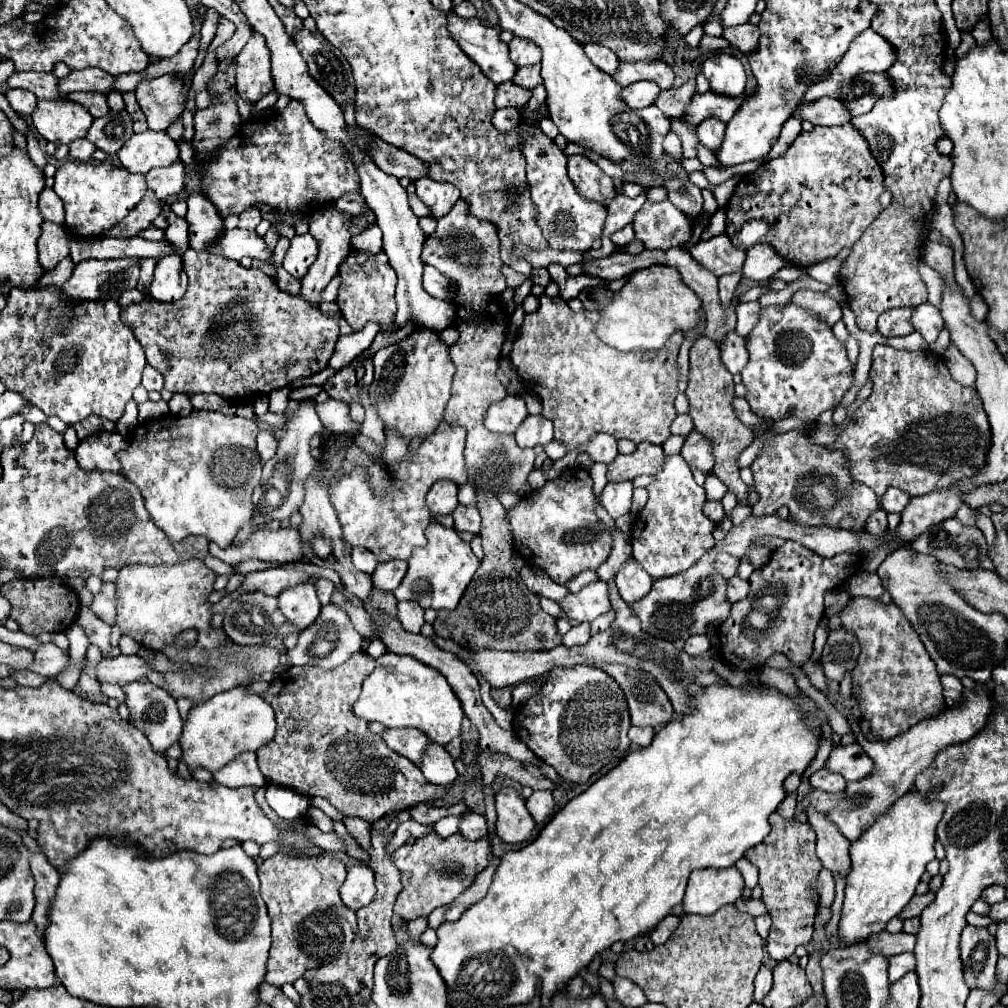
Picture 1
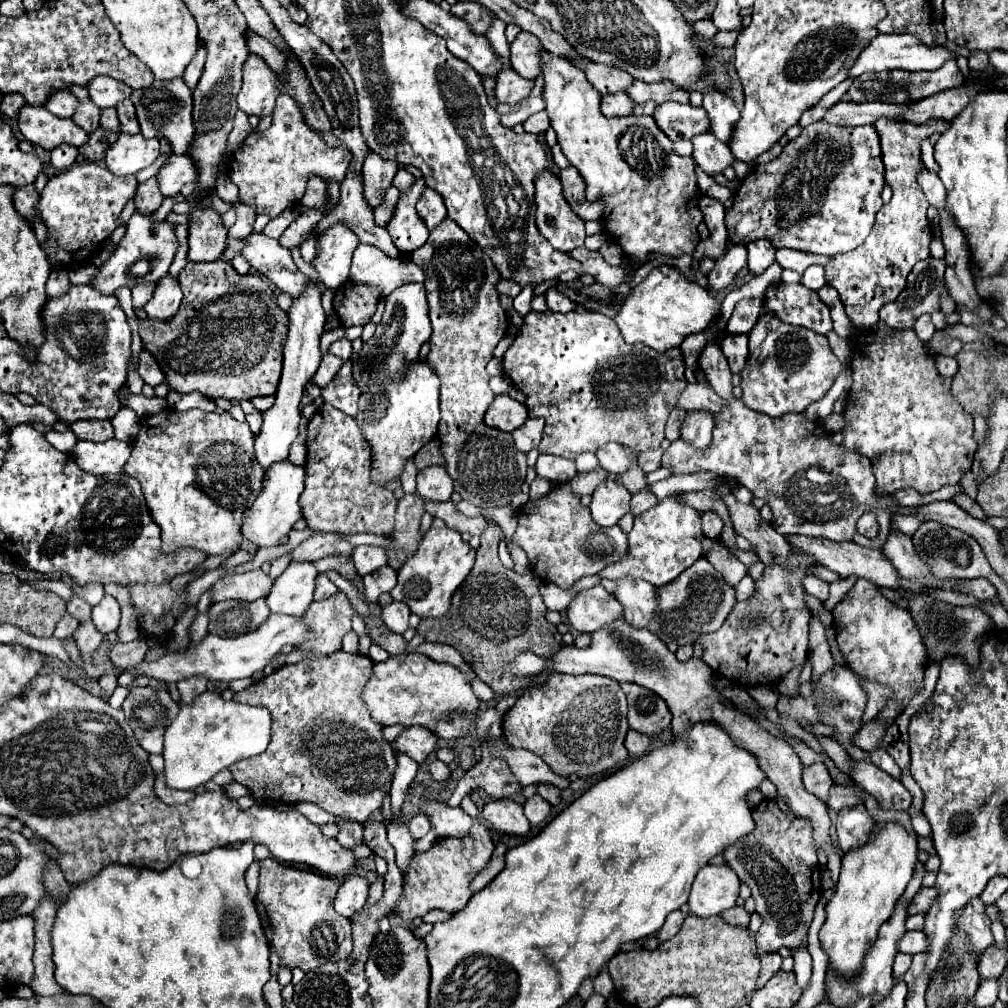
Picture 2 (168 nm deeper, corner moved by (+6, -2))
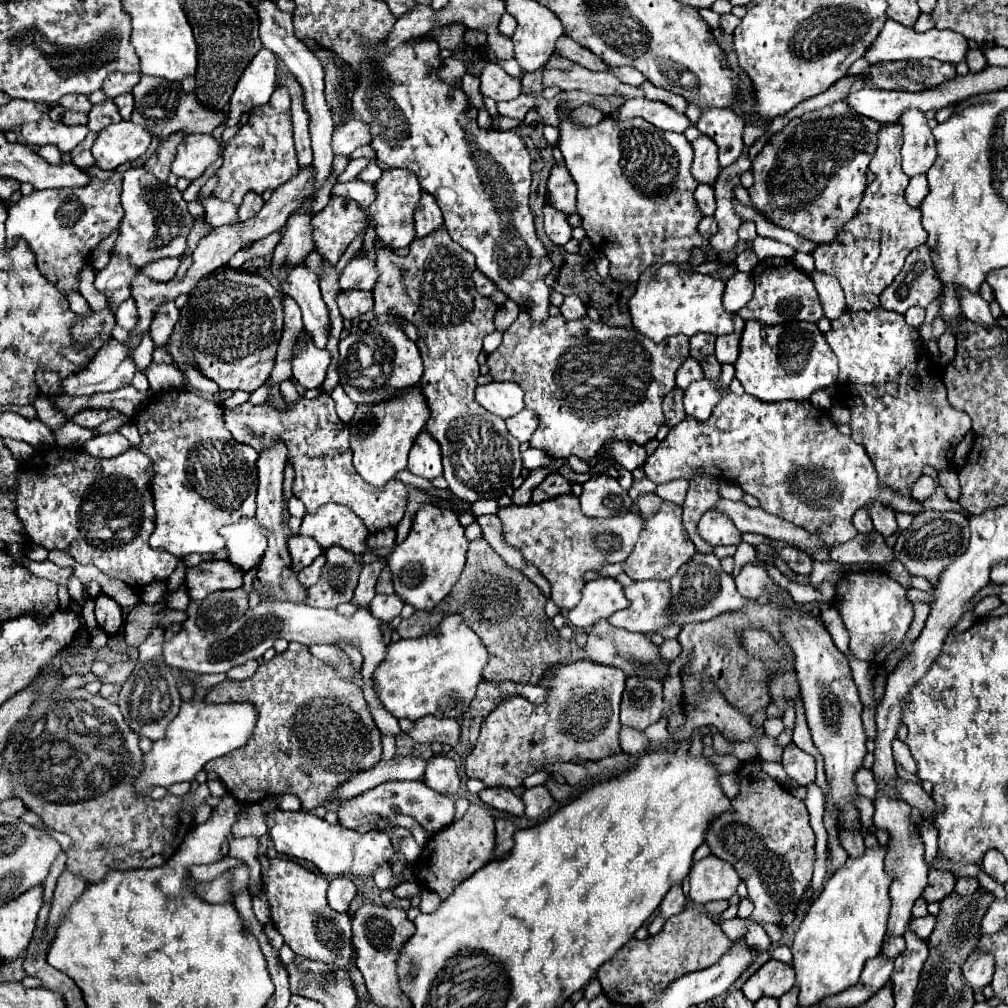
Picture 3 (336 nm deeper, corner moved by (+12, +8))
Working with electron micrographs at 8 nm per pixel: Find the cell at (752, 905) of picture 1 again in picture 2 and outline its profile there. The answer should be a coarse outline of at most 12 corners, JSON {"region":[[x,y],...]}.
{"region":[[743,906],[721,912],[733,926],[747,926],[751,914]]}

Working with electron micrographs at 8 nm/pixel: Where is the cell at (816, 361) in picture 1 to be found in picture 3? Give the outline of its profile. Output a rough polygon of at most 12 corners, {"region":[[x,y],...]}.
{"region":[[747,322],[735,378],[765,400],[837,380],[813,322]]}

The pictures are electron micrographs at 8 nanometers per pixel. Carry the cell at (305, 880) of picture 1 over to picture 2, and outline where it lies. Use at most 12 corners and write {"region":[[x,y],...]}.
{"region":[[261,860],[255,902],[281,966],[351,954],[339,878]]}

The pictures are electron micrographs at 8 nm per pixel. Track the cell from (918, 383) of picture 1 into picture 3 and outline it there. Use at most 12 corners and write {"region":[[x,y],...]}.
{"region":[[847,310],[825,338],[837,400],[901,496],[971,430],[919,332]]}

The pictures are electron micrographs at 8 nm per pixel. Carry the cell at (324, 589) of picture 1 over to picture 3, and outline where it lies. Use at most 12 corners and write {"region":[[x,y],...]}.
{"region":[[315,558],[311,566],[299,572],[303,586],[313,586],[321,576],[325,558]]}

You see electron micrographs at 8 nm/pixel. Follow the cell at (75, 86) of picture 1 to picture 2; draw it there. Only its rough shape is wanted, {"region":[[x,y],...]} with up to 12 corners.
{"region":[[95,76],[89,98],[99,108],[117,106],[131,88],[107,76]]}

